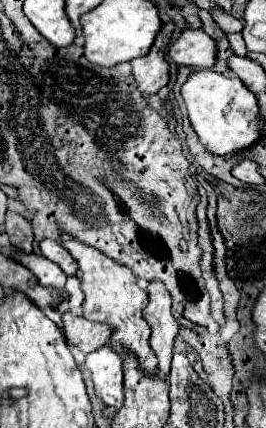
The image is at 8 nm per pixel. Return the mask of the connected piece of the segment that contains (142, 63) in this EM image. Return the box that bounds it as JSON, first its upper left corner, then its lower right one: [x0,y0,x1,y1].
[130,22,174,98]

